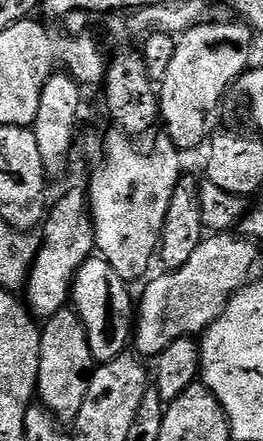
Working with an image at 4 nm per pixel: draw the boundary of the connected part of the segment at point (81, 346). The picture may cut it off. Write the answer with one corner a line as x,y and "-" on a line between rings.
65,308
42,323
39,339
41,360
37,387
38,401
60,423
74,423
76,416
81,412
81,404
85,404
85,392
89,388
93,369
93,359
89,352
89,340
85,336
85,328
79,317
75,315
74,309

